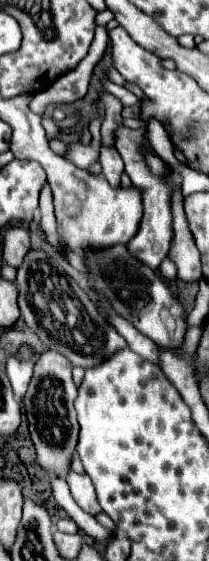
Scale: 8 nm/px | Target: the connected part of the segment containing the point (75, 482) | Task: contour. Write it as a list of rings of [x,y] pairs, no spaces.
[[[73,470],[67,474],[67,484],[71,488],[71,494],[75,498],[75,502],[89,514],[97,514],[101,512],[97,498],[95,498],[95,488],[93,482],[87,474],[75,474]]]

